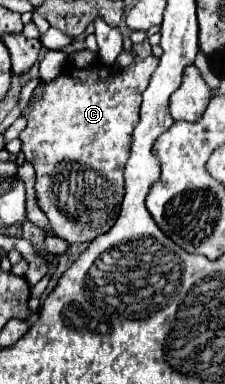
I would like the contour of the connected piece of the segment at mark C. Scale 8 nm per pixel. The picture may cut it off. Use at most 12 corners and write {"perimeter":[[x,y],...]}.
{"perimeter":[[156,57],[66,65],[24,111],[68,243],[114,225]]}

